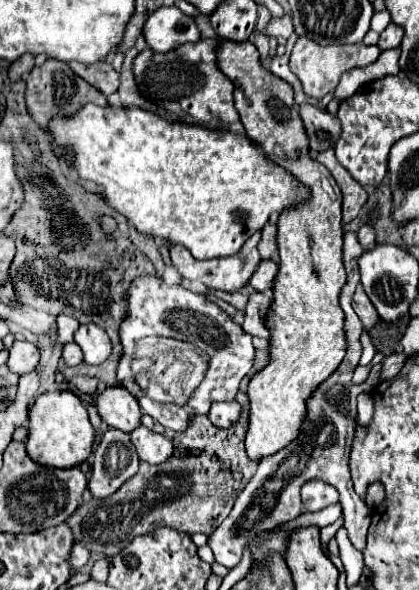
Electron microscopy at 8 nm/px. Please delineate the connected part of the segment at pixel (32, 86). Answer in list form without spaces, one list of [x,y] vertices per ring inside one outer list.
[[[48,58],[42,66],[36,66],[26,78],[26,104],[28,104],[28,110],[30,110],[32,118],[34,118],[34,122],[38,126],[42,126],[42,128],[46,128],[48,122],[56,114],[62,114],[62,116],[76,114],[88,102],[92,102],[92,104],[108,104],[106,98],[96,88],[92,88],[86,80],[76,76],[66,62]]]

